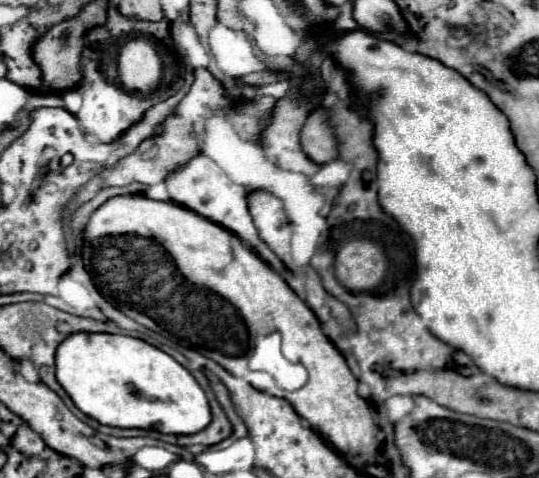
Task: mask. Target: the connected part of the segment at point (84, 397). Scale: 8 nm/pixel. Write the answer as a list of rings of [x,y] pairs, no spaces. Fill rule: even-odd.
[[[78,333],[66,337],[56,351],[56,379],[70,395],[74,405],[102,425],[122,429],[156,429],[162,433],[190,435],[202,431],[210,423],[210,407],[196,379],[168,353],[148,345],[142,339],[110,333]]]

